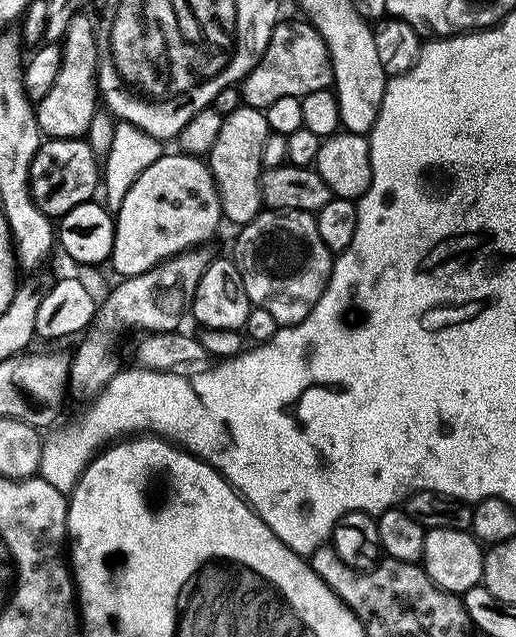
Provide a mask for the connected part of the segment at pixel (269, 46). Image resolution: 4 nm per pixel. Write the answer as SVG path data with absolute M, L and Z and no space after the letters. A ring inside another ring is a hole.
M300 22L281 23L270 33L269 40L265 43L265 52L256 60L249 75L240 80L244 106L264 109L279 97L301 97L314 85L330 82L331 68L321 37L308 22Z

